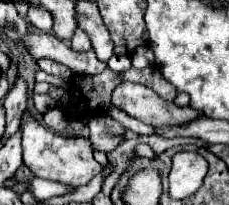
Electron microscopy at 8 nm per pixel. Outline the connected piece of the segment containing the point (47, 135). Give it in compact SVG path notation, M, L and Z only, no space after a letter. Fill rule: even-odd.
M29 112L23 114L23 162L35 176L45 180L57 180L75 188L87 184L93 176L103 170L103 166L97 164L97 160L93 158L93 148L87 138L59 136L53 130L43 128L39 122L35 122Z

